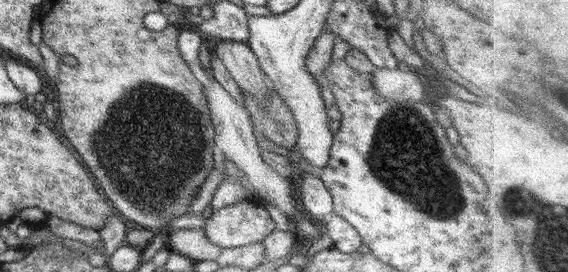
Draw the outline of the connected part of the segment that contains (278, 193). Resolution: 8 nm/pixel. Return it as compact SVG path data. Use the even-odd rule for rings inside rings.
M200 64L193 70L197 76L197 80L202 84L204 94L208 98L208 109L210 109L210 117L214 125L215 135L213 141L217 152L228 157L238 168L241 168L246 176L246 180L250 182L250 186L254 187L257 196L264 199L264 204L277 206L285 216L290 220L293 230L302 240L307 240L310 244L318 240L322 234L320 228L316 227L316 221L304 210L300 204L295 203L294 198L290 195L290 178L282 177L282 175L272 168L268 163L263 161L261 157L261 148L258 147L257 139L253 133L253 120L250 117L250 111L243 104L238 103L232 98L233 96L214 78L212 74L202 67Z

